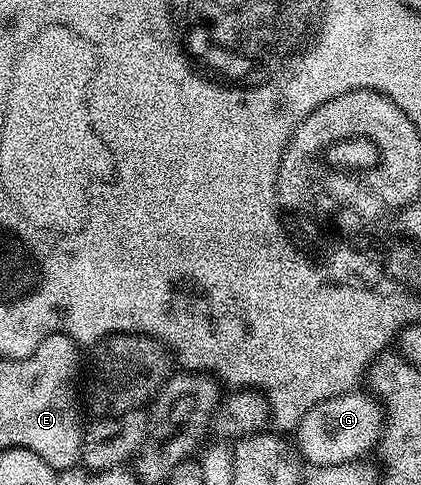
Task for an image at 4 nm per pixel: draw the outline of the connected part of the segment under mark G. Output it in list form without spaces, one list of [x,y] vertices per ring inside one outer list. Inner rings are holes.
[[[359,393],[333,396],[305,412],[305,416],[299,421],[299,427],[293,432],[293,446],[298,457],[306,465],[308,462],[308,467],[354,462],[378,447],[383,436],[385,417],[382,405],[370,393]]]

